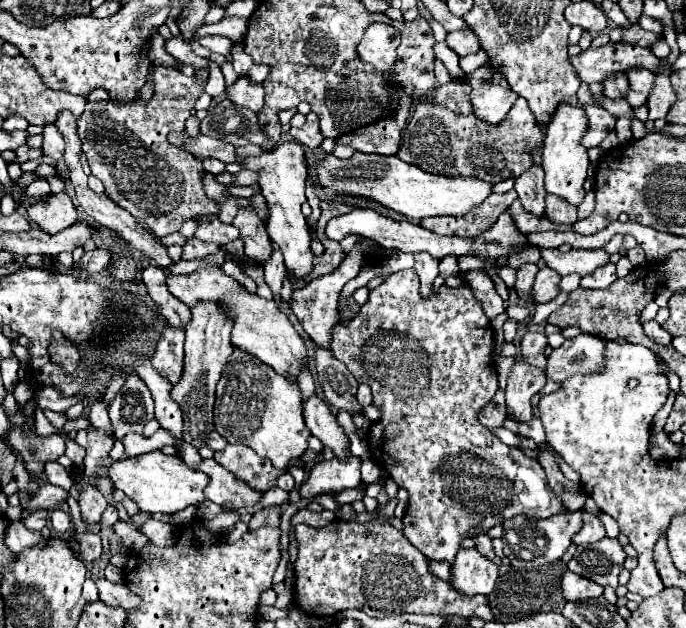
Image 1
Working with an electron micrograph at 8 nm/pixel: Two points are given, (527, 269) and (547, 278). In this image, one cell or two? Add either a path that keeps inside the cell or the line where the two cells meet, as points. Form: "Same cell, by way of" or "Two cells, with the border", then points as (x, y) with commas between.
Two cells, with the border (532, 304), (532, 285), (534, 284), (534, 279), (536, 278), (536, 275), (538, 274), (538, 271), (540, 271), (540, 269)

